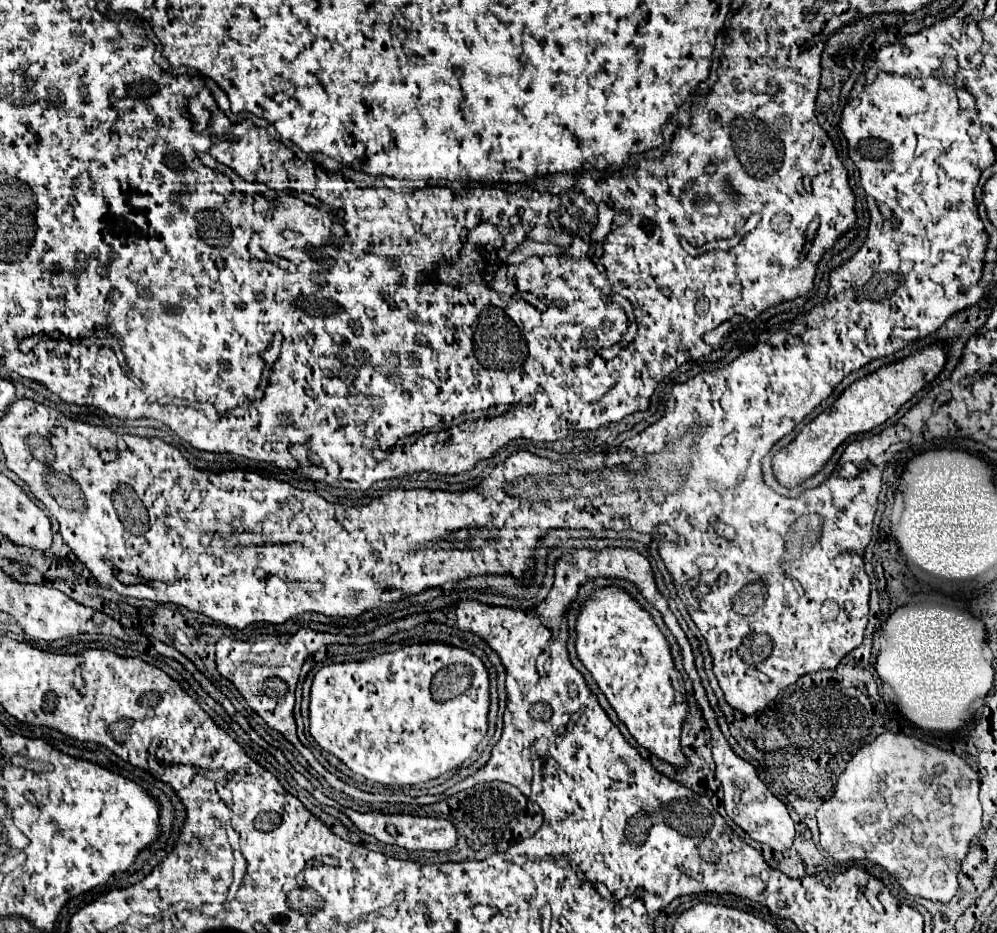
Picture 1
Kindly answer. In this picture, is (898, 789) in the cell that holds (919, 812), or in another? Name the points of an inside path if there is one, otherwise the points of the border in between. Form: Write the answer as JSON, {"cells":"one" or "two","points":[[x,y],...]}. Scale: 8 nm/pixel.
{"cells":"one","points":[[906,789]]}

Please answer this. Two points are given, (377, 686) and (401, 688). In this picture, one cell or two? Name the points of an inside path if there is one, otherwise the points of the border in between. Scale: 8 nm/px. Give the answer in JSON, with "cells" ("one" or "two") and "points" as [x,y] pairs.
{"cells":"one","points":[[389,688]]}

